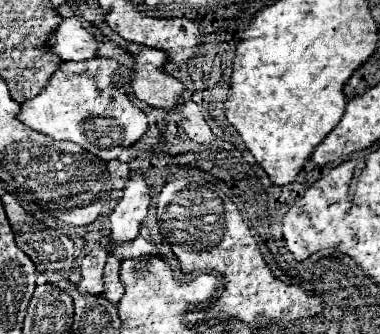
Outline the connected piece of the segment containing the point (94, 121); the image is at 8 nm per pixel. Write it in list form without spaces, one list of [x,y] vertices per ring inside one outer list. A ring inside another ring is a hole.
[[[109,58],[63,62],[57,72],[53,72],[47,88],[43,88],[33,100],[21,104],[17,118],[55,140],[75,142],[99,158],[119,158],[123,148],[135,144],[147,132],[147,116],[125,94],[125,84],[121,82],[123,74],[119,72],[119,62]],[[103,138],[107,138],[109,144],[103,144]]]

